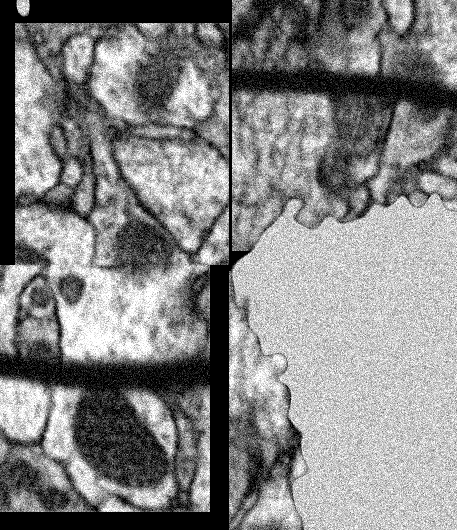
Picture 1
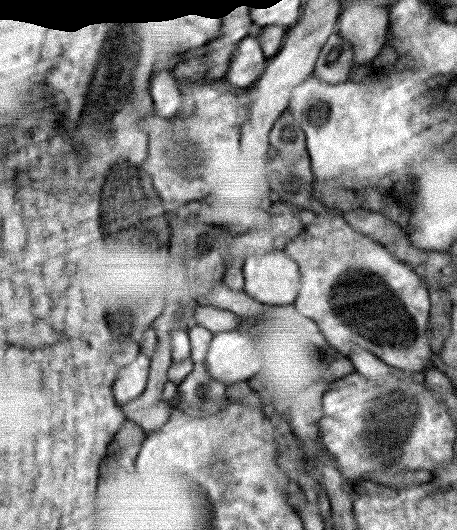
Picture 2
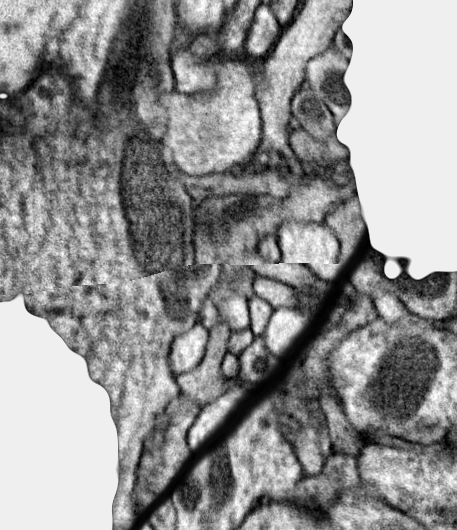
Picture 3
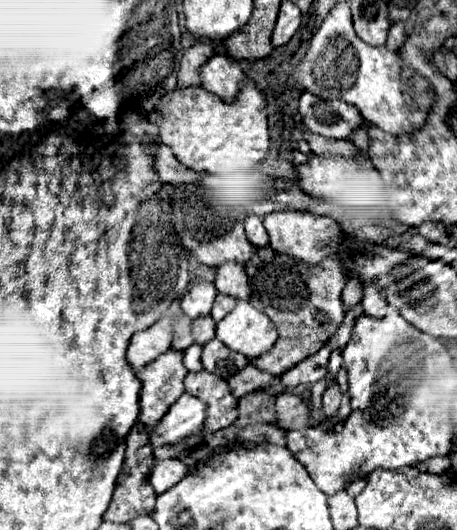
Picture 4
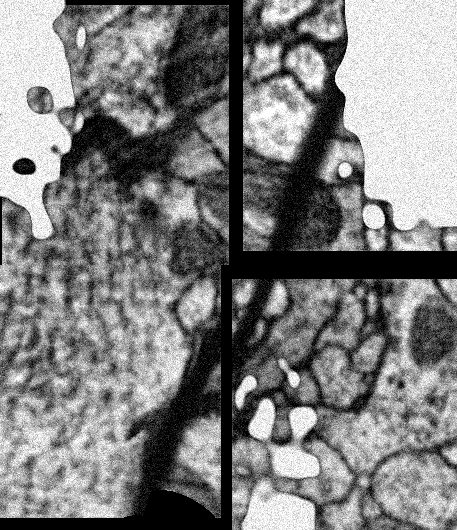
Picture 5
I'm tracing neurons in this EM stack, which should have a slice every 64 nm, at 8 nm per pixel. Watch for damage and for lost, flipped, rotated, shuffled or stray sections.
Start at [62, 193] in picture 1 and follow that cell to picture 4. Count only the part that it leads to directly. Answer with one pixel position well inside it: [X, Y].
[343, 510]

